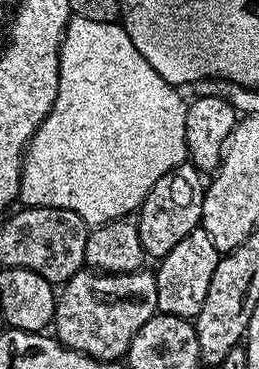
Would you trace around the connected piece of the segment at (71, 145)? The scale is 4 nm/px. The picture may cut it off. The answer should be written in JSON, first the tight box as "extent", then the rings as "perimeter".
{"extent":[19,16,188,227],"perimeter":[[[72,16],[71,22],[67,25],[67,30],[61,43],[59,52],[59,82],[57,83],[57,99],[53,99],[53,107],[49,115],[41,123],[35,134],[31,136],[31,142],[27,145],[27,151],[23,155],[23,174],[19,184],[19,201],[27,207],[57,207],[58,209],[68,209],[77,211],[81,219],[89,227],[104,225],[118,217],[126,217],[134,214],[140,208],[153,190],[153,185],[157,183],[166,172],[177,168],[178,165],[188,160],[187,140],[185,139],[185,115],[187,114],[188,102],[183,101],[183,97],[178,88],[170,85],[153,67],[149,67],[149,59],[133,47],[133,39],[124,31],[122,24],[115,21],[94,21],[84,17]]]}

